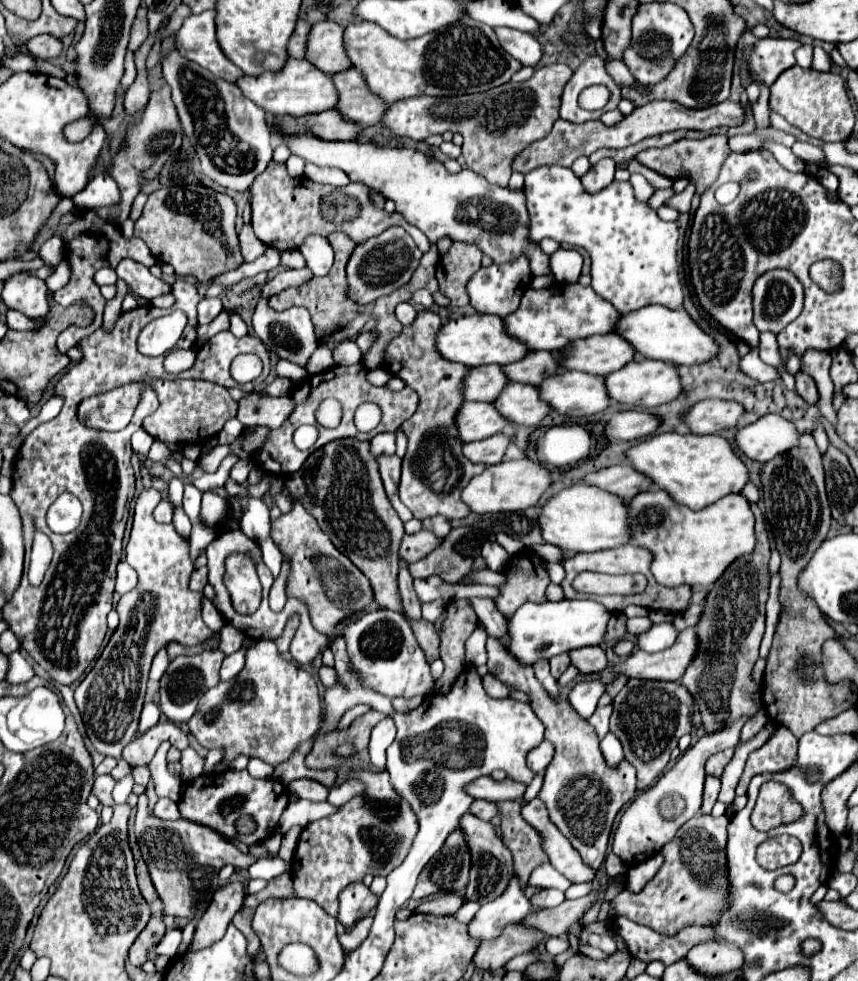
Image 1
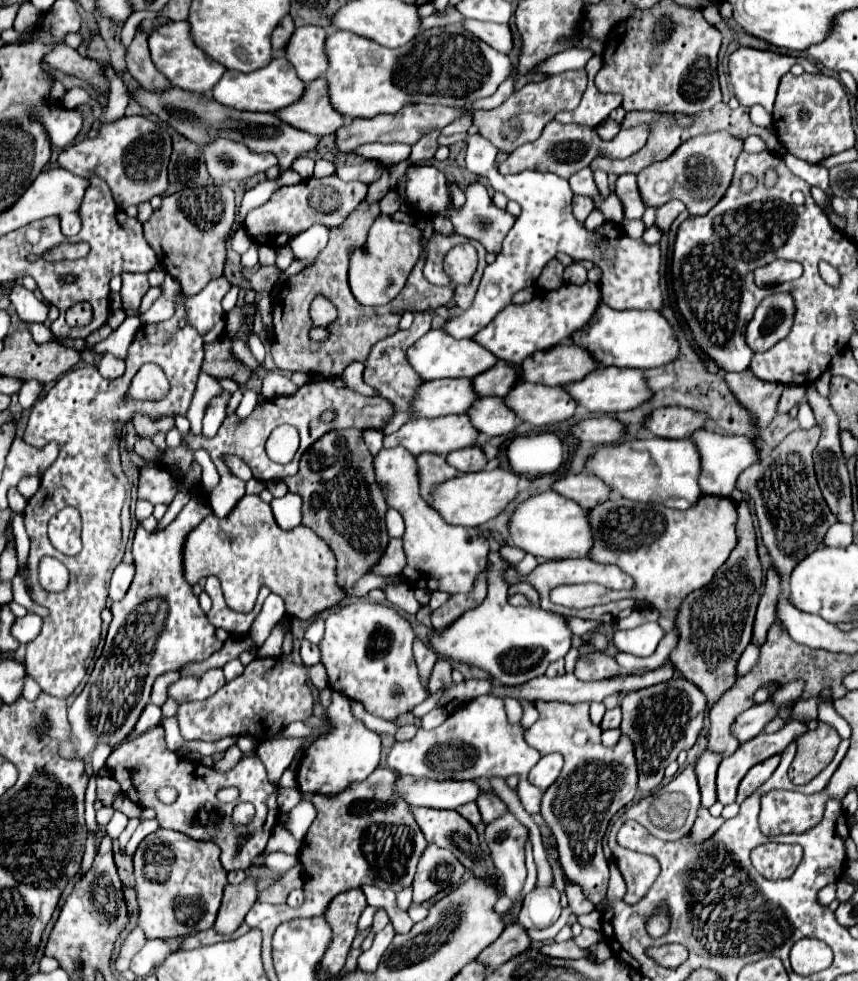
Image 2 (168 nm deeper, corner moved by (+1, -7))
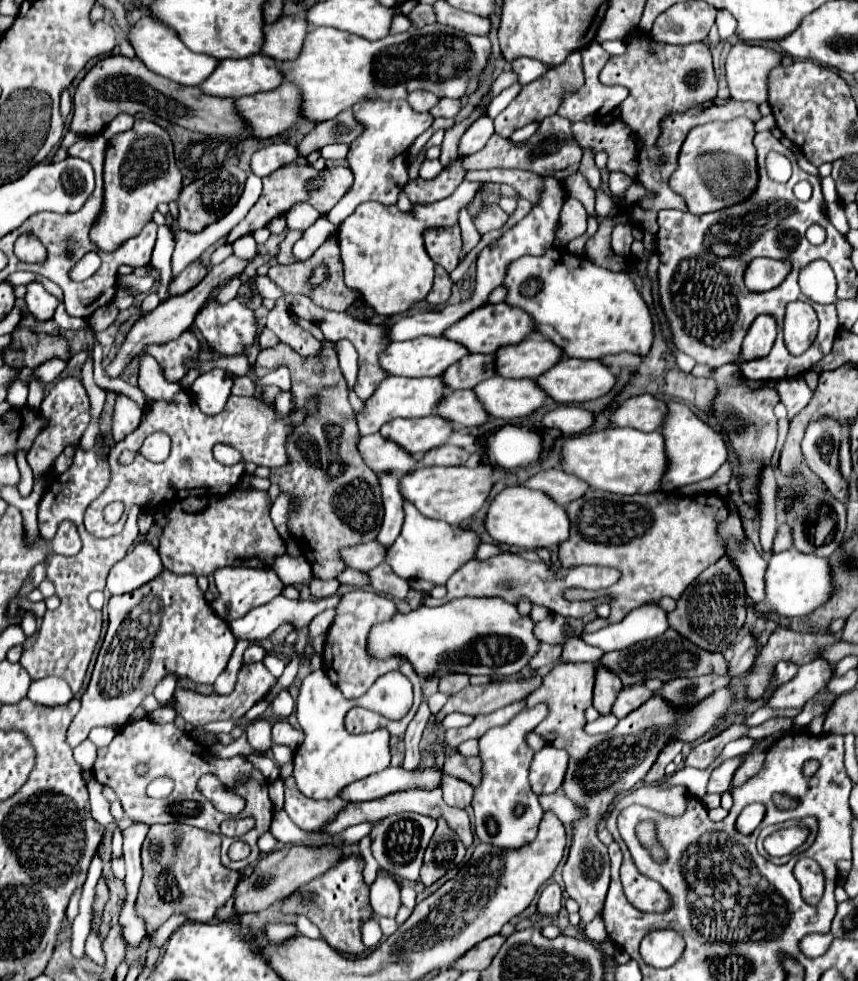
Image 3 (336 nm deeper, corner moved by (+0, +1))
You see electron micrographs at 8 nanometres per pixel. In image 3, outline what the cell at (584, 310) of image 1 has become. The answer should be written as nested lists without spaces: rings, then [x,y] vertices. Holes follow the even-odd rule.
[[[500,302],[500,304],[486,304],[470,314],[466,314],[466,318],[458,320],[442,336],[466,346],[468,352],[494,354],[502,346],[522,342],[526,338],[526,334],[530,334],[530,332],[534,332],[534,320],[530,322],[530,316],[526,312],[522,312],[520,308],[512,308],[506,302]]]

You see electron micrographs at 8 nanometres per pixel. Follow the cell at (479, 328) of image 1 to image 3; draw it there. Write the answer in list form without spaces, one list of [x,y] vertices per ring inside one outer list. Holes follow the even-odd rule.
[[[422,336],[406,342],[392,342],[382,350],[378,356],[378,362],[382,370],[386,370],[388,376],[406,376],[406,378],[422,378],[422,376],[440,376],[450,364],[458,362],[462,356],[466,356],[466,348],[458,346],[458,342],[446,340],[442,336]]]

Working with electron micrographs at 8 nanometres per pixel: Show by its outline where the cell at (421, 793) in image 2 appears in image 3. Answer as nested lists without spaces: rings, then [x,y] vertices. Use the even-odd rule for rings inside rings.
[[[386,768],[378,774],[372,774],[368,778],[362,778],[342,794],[338,794],[346,802],[366,802],[366,800],[376,800],[386,794],[392,794],[396,790],[408,790],[408,788],[426,788],[432,790],[442,784],[442,772],[440,770],[416,770],[416,772],[406,772],[404,768]]]

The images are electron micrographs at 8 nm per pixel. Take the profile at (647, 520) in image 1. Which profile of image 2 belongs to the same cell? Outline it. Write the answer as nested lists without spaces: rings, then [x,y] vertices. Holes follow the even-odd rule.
[[[615,496],[595,506],[589,518],[595,530],[593,560],[617,564],[633,576],[635,590],[629,598],[645,600],[659,612],[675,610],[687,594],[707,586],[737,546],[737,510],[731,498],[703,496],[697,506],[681,512]]]

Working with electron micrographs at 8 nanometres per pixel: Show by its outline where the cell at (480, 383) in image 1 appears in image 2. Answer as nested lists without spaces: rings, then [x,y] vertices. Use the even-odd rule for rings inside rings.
[[[443,378],[425,382],[413,400],[413,418],[437,418],[447,414],[465,414],[477,400],[469,378]]]

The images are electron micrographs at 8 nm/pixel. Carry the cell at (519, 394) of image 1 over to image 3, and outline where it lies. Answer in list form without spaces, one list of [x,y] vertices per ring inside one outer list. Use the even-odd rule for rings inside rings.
[[[454,390],[446,394],[436,406],[436,414],[460,426],[480,426],[488,420],[486,410],[472,390]]]

